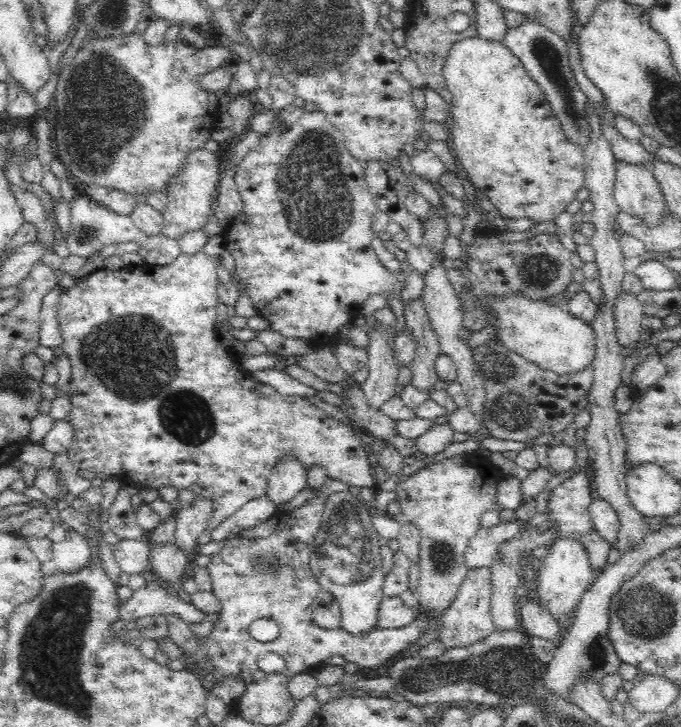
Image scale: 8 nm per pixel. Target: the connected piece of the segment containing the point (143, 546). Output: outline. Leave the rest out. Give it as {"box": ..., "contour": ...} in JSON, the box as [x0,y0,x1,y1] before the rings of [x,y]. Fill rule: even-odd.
{"box":[113,538,151,575],"contour":[[[124,538],[115,544],[113,553],[121,571],[130,575],[149,569],[150,551],[151,544],[148,538],[142,540]]]}

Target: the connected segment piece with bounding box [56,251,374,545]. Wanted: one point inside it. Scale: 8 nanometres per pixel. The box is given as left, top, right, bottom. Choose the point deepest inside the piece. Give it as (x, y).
(157, 398)

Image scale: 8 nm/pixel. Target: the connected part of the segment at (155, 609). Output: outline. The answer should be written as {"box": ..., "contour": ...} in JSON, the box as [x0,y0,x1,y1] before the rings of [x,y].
{"box":[118,583,206,625],"contour":[[[160,583],[147,584],[132,593],[127,602],[118,605],[120,621],[130,622],[151,615],[178,615],[186,625],[203,622],[206,613],[190,603],[170,595]]]}

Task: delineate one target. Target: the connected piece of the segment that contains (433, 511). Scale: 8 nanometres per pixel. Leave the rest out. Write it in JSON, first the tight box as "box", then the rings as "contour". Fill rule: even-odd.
{"box":[392,454,504,616],"contour":[[[464,454],[457,456],[444,456],[444,460],[437,463],[429,463],[419,471],[401,479],[395,486],[395,498],[400,511],[392,515],[392,518],[402,525],[414,525],[418,527],[420,535],[420,572],[419,588],[415,592],[417,597],[417,611],[436,616],[454,601],[461,582],[467,573],[465,552],[470,539],[480,530],[480,519],[487,511],[495,510],[500,514],[504,508],[497,503],[496,482],[501,480],[502,473],[488,462],[488,458],[482,458],[480,454]]]}

